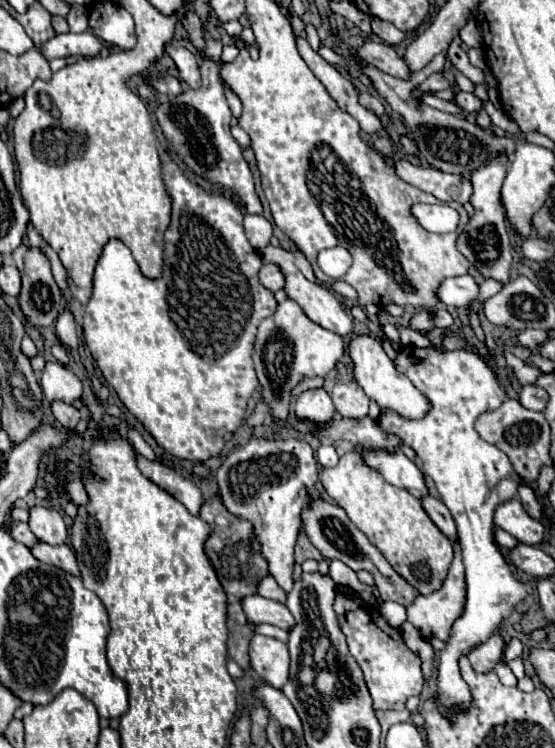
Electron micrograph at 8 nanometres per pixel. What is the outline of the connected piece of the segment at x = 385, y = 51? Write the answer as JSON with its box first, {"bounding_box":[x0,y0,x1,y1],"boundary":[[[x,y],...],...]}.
{"bounding_box":[358,40,410,78],"boundary":[[[366,40],[364,46],[358,50],[358,58],[394,78],[410,78],[410,70],[404,64],[404,60],[394,52],[392,46],[376,40]]]}

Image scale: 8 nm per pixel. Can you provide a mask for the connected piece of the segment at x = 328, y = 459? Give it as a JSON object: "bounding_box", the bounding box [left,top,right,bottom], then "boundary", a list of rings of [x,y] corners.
{"bounding_box":[316,440,338,468],"boundary":[[[324,440],[322,446],[318,448],[316,460],[318,460],[318,464],[320,464],[322,468],[332,468],[332,466],[338,464],[338,454],[336,454],[336,448],[334,448],[334,446],[336,446],[334,442]]]}

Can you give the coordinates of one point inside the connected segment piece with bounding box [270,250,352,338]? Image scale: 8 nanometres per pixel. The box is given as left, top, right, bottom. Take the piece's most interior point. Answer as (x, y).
(320, 305)

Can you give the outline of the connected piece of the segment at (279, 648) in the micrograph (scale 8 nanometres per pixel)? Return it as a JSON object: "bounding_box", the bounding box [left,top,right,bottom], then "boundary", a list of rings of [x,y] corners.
{"bounding_box":[250,634,288,688],"boundary":[[[254,634],[250,640],[250,666],[268,684],[282,688],[288,682],[288,646],[276,638]]]}

